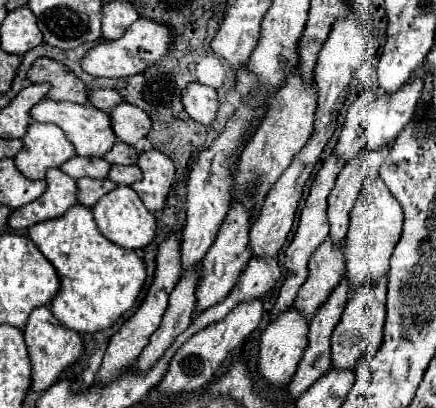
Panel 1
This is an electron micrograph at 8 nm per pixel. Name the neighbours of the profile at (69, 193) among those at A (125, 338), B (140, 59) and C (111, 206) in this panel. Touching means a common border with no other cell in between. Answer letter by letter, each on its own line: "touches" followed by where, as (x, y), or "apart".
A: apart
B: apart
C: apart

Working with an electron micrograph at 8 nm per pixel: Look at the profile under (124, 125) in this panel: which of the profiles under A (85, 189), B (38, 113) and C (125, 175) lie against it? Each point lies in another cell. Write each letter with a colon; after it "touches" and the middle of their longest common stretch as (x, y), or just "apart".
A: apart
B: touches (111, 127)
C: apart

